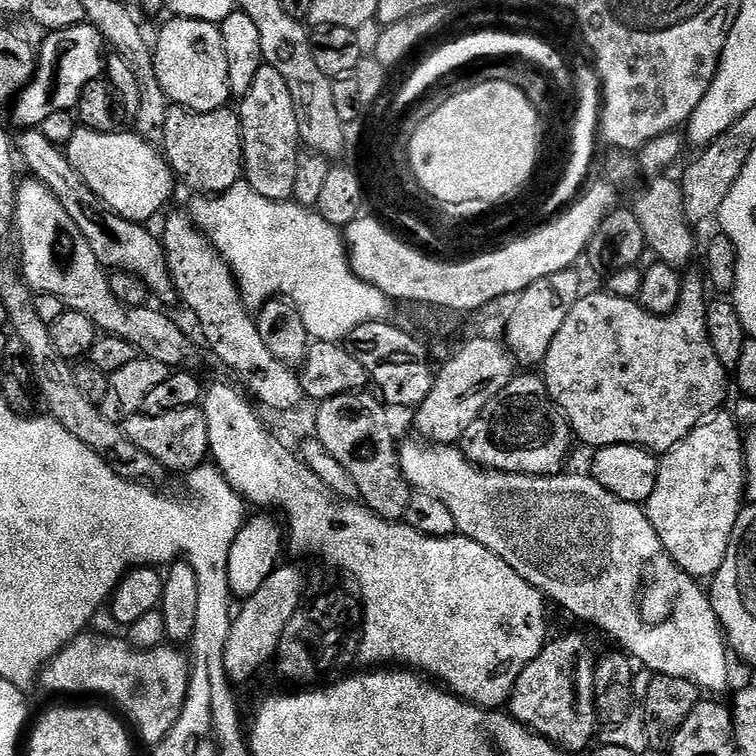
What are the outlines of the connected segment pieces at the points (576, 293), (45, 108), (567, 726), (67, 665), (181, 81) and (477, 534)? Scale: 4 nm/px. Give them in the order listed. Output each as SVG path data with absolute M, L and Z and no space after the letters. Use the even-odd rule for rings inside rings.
M576 270L550 274L550 278L538 278L528 289L518 295L518 306L514 314L506 317L508 324L508 340L506 347L512 353L513 360L524 370L532 370L543 365L546 354L550 350L550 342L554 342L554 334L562 330L562 322L566 322L566 314L574 310L580 300L580 276Z
M87 22L70 26L66 30L48 32L36 52L36 73L31 82L15 97L16 109L12 120L17 129L39 128L50 114L72 112L79 105L82 90L91 80L101 79L104 73L104 50L106 43L94 25Z
M572 632L569 636L549 639L544 649L518 674L518 682L512 691L506 705L507 711L517 724L531 728L538 736L564 749L565 753L580 752L588 743L593 742L598 732L598 717L596 714L596 665L597 653L592 653L592 644L580 632Z
M81 634L44 665L38 681L48 692L90 692L110 696L136 723L149 746L161 744L170 734L186 702L190 682L190 660L176 646L134 649L127 639L107 640L104 636Z
M172 18L154 40L153 66L158 82L173 105L190 112L216 112L233 99L226 50L219 27L205 20Z
M419 438L411 439L405 444L403 441L398 448L400 469L406 478L408 487L417 492L430 494L430 498L438 498L438 502L445 504L449 508L450 514L454 514L454 522L459 535L470 538L474 542L486 546L486 550L498 554L498 558L502 558L502 562L506 562L506 566L510 566L523 580L530 582L530 586L534 586L544 593L553 605L555 605L554 603L561 604L570 615L577 616L578 619L585 620L586 623L593 624L596 628L601 628L610 639L617 640L621 644L617 645L637 665L645 664L650 670L649 673L688 680L708 694L720 694L716 692L727 690L728 683L732 680L732 664L728 661L730 649L724 629L721 628L718 618L714 614L714 606L709 593L705 589L703 592L700 589L703 587L693 577L687 576L674 562L674 558L670 558L666 546L662 546L662 538L658 538L654 526L650 526L648 513L641 505L622 502L617 496L606 491L597 480L593 480L588 474L584 474L584 476L564 476L565 474L523 476L517 472L495 472L493 468L482 468L479 464L469 460L459 447L450 444L430 444Z

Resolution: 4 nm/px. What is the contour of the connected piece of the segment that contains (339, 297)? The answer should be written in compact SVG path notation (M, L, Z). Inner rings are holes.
M241 182L215 198L196 198L190 209L190 217L228 264L236 285L240 287L240 296L249 310L259 310L268 301L283 298L296 307L309 337L327 338L332 342L347 341L349 334L366 322L389 319L387 310L380 308L380 304L389 303L388 296L356 277L348 261L348 250L341 229L322 219L319 212L301 208L295 202L264 198L247 182Z

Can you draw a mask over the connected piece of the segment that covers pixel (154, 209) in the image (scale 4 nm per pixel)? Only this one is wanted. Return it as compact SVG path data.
M81 127L66 146L67 158L106 208L127 220L152 222L148 220L154 219L172 196L173 170L163 155L135 131L120 131L94 132Z

